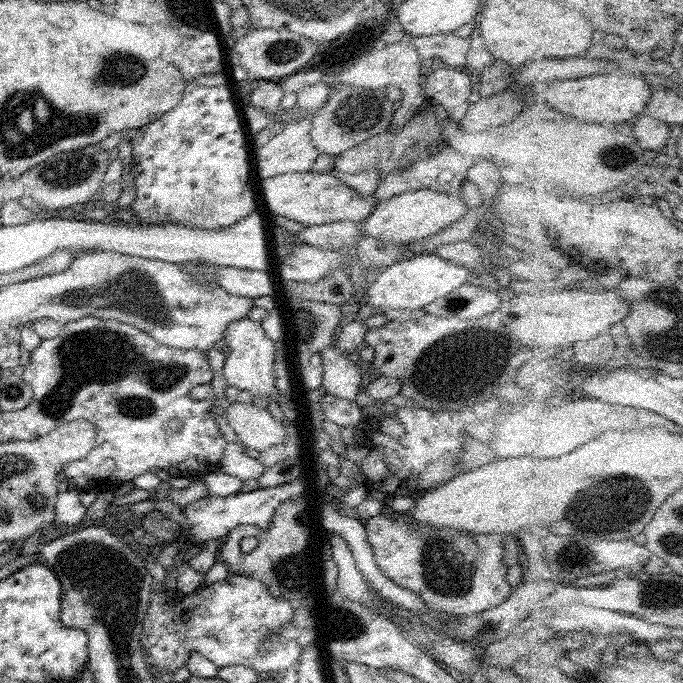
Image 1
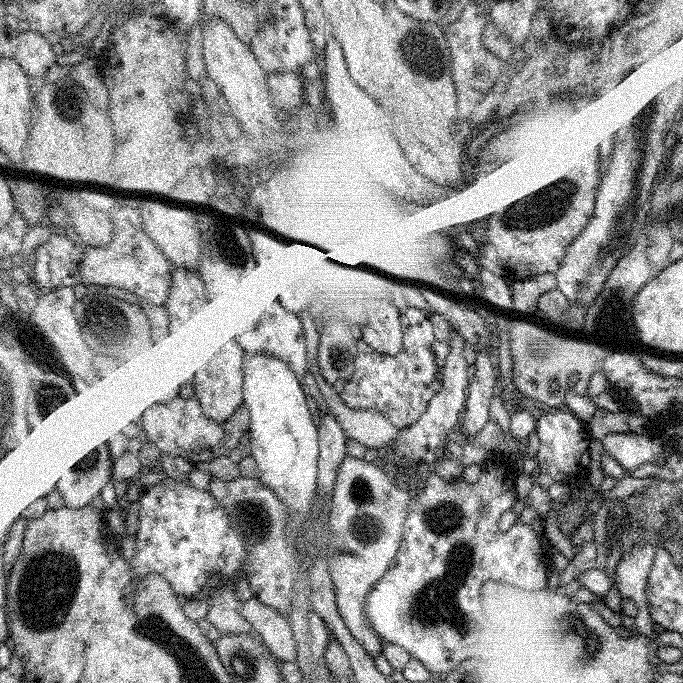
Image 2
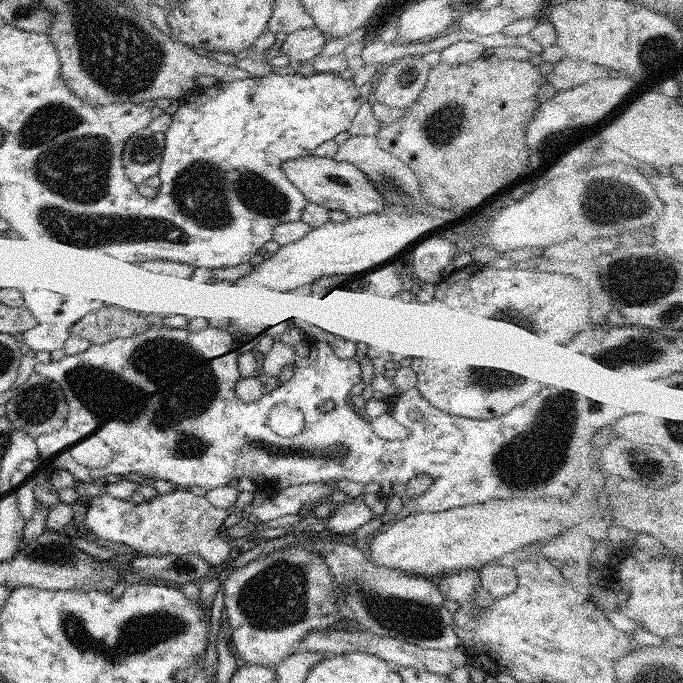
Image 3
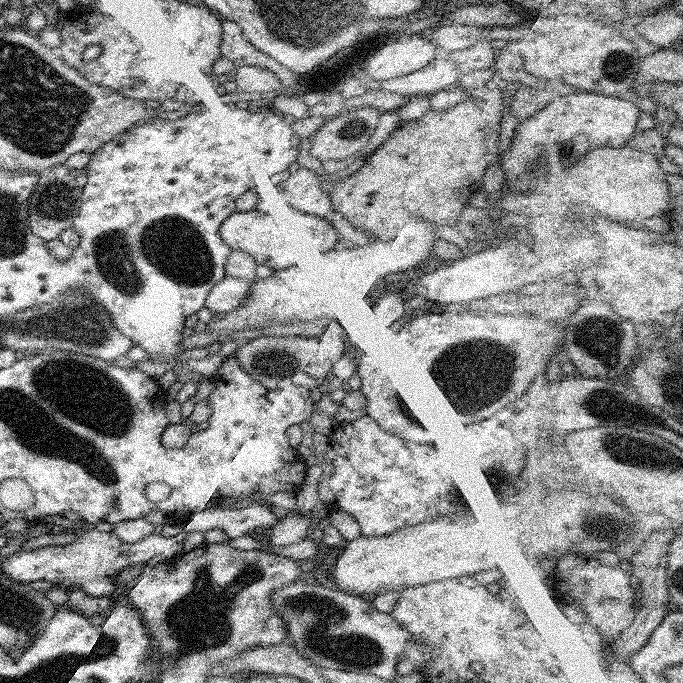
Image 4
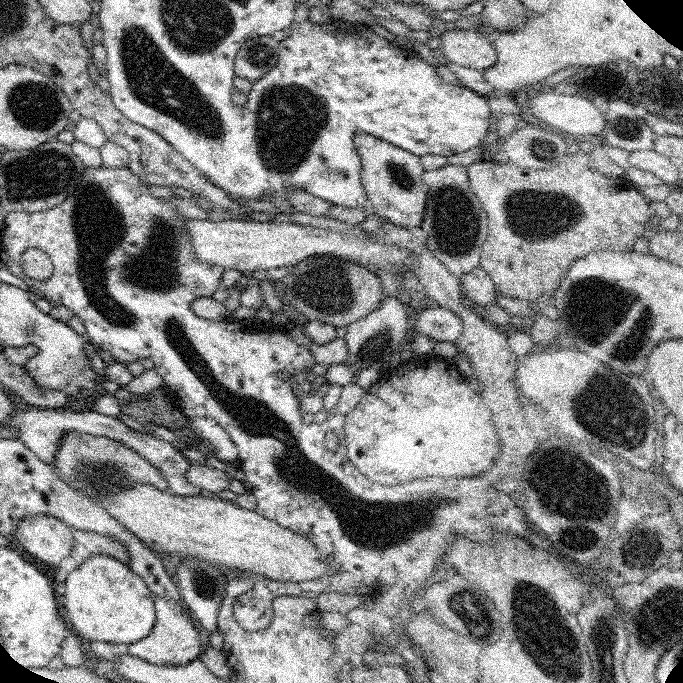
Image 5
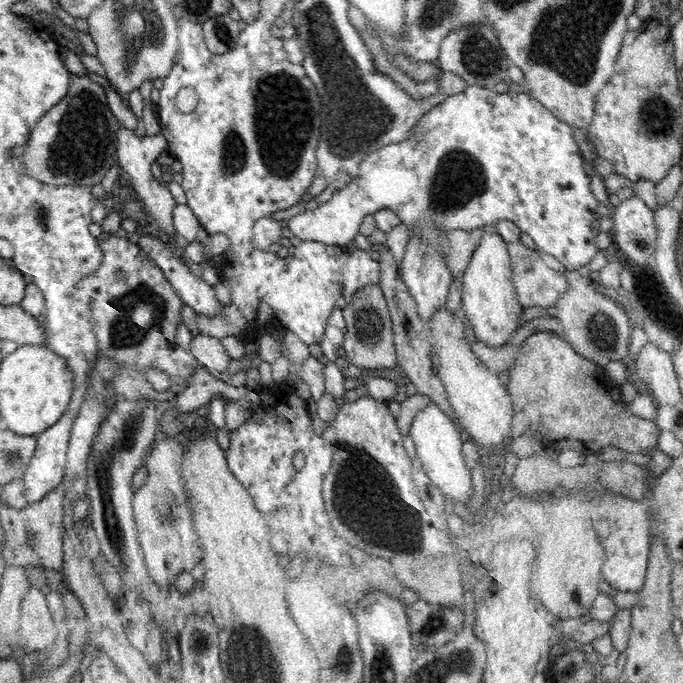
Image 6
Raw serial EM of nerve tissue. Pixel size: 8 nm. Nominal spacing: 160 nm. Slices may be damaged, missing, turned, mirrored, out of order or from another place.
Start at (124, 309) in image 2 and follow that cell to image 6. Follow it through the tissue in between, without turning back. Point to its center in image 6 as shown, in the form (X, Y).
(597, 324)

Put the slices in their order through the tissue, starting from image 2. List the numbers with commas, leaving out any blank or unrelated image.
2, 1, 6, 4, 3, 5

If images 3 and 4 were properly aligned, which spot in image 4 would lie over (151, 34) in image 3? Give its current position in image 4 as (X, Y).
(62, 84)

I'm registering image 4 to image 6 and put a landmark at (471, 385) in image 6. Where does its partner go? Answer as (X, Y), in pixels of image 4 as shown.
(374, 262)

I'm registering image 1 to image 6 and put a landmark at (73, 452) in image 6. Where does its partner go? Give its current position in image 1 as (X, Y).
(380, 660)

